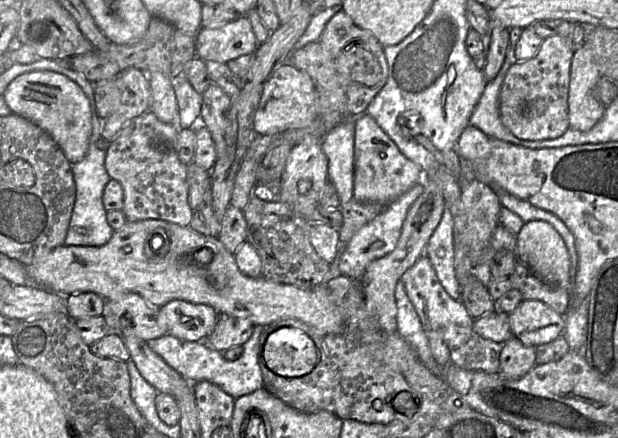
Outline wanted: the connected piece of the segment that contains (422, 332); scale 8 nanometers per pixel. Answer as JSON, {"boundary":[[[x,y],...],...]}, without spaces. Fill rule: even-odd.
{"boundary":[[[420,256],[396,283],[394,296],[397,307],[396,332],[415,351],[418,359],[432,372],[442,372],[430,351],[428,335],[437,332],[450,350],[450,364],[465,370],[496,373],[500,367],[503,344],[483,338],[473,330],[474,318],[468,313],[461,300],[455,300],[440,283],[432,263],[427,256]]]}

